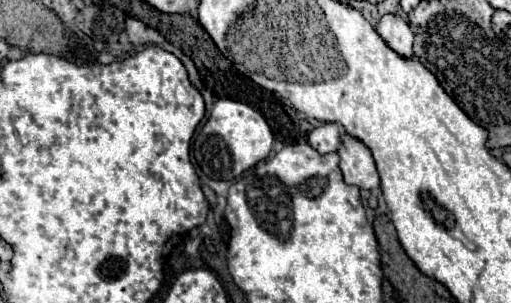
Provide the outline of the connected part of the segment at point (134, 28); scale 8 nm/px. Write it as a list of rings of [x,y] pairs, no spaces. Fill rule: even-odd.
[[[127,18],[125,32],[127,32],[131,44],[141,44],[141,46],[145,46],[145,44],[163,44],[163,42],[165,42],[165,38],[163,38],[157,30],[145,26],[145,24],[139,22],[137,18]]]

